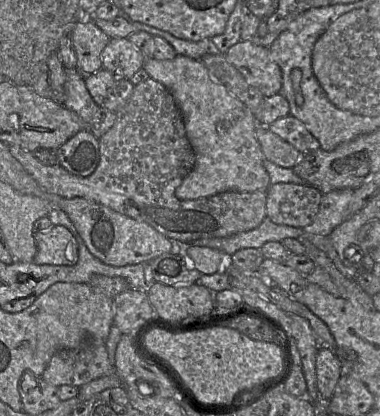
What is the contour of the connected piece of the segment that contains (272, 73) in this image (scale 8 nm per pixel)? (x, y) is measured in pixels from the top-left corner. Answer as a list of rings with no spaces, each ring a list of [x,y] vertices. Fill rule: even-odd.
[[[241,40],[231,46],[224,55],[242,74],[245,81],[265,97],[279,93],[282,87],[282,73],[278,64],[271,59],[268,47]]]

